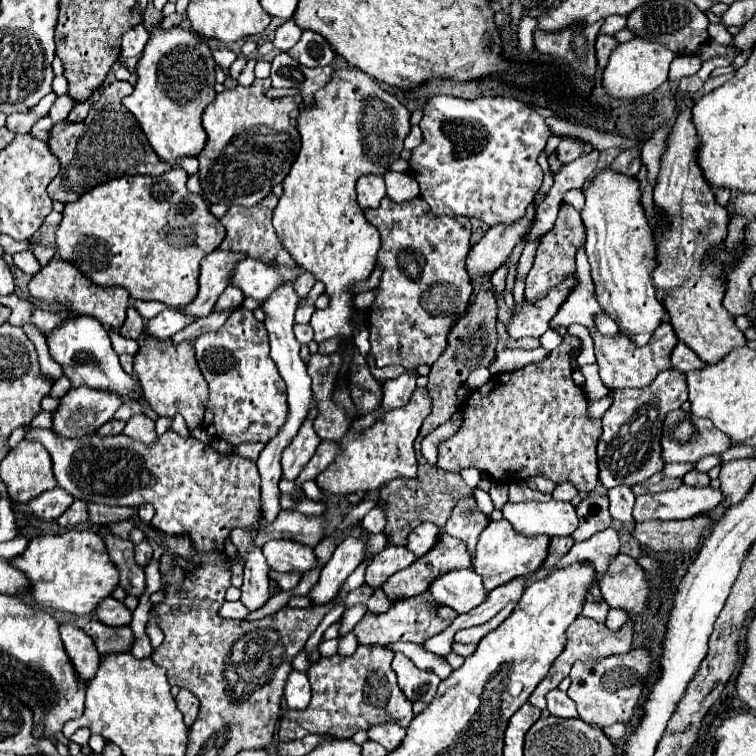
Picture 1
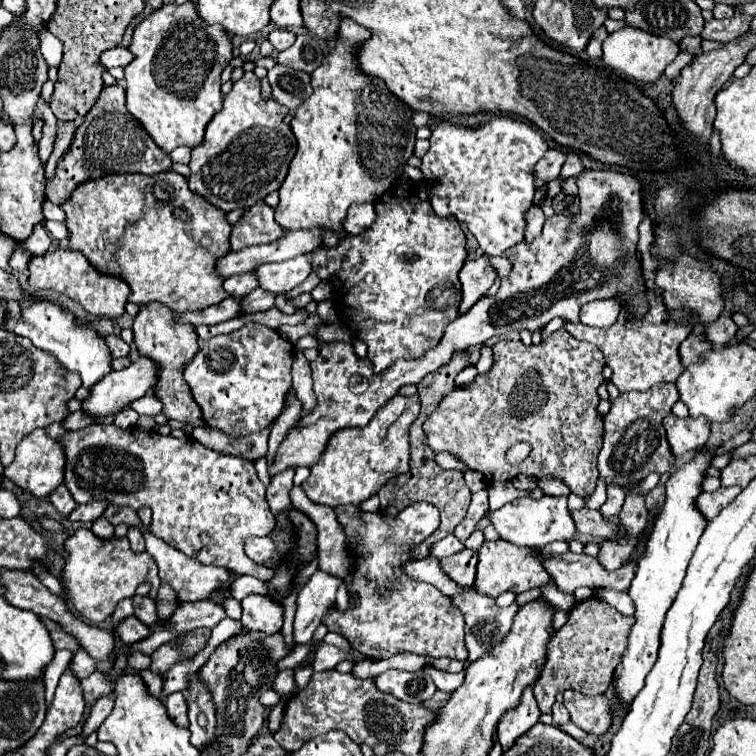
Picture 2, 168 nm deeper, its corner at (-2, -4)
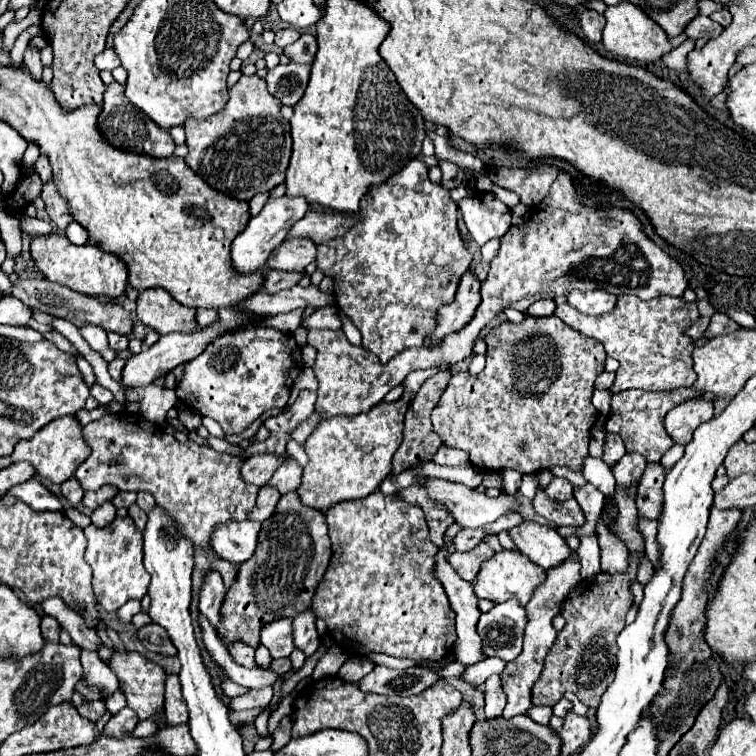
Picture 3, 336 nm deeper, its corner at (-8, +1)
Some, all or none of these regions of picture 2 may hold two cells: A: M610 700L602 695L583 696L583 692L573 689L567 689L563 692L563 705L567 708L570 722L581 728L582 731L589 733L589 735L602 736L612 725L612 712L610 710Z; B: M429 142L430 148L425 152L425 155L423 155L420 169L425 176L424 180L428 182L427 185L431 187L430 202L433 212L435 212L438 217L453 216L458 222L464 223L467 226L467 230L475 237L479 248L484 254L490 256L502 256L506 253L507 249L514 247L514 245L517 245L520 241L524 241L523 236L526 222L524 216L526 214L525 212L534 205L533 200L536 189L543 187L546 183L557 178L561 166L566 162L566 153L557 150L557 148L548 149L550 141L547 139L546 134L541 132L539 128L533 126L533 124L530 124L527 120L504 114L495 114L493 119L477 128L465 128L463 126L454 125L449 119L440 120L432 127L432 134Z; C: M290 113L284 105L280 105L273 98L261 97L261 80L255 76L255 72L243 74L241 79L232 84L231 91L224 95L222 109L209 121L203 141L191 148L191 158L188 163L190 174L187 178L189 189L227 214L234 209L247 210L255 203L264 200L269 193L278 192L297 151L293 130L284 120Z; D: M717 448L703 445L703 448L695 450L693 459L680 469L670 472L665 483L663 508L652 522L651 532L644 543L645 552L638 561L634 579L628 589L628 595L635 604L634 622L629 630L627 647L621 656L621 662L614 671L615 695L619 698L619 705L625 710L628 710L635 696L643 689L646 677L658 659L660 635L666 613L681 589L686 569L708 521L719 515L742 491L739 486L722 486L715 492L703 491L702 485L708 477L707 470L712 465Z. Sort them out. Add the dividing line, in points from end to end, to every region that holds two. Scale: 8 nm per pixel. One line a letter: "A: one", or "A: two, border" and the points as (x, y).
A: one
B: two, border (548, 149), (538, 159), (532, 170), (533, 184), (536, 188)
C: one
D: two, border (702, 490), (696, 497), (695, 505), (707, 521)

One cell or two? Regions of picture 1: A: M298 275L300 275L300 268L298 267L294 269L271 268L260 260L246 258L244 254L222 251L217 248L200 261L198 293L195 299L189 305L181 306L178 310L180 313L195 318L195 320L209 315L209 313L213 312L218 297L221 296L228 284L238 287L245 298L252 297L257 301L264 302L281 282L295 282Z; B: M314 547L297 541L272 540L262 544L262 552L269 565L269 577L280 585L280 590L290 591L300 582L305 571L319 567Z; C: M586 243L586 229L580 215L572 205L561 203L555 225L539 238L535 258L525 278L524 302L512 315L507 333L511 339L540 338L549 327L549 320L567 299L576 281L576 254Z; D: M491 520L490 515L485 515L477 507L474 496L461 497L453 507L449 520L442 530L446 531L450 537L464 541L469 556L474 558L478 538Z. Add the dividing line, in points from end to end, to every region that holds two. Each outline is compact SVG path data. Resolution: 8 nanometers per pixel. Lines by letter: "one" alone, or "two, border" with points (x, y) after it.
A: two, border (246, 258), (240, 260), (233, 267), (232, 273), (228, 278), (229, 283)
B: two, border (270, 570), (286, 572), (302, 573)
C: two, border (574, 275), (568, 276), (538, 300), (531, 303), (524, 302)
D: one

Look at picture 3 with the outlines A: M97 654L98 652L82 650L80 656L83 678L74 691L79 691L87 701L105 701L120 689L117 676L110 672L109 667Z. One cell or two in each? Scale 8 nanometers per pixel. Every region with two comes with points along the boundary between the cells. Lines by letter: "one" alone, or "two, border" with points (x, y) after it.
A: two, border (84, 678), (85, 684), (95, 688), (101, 698)

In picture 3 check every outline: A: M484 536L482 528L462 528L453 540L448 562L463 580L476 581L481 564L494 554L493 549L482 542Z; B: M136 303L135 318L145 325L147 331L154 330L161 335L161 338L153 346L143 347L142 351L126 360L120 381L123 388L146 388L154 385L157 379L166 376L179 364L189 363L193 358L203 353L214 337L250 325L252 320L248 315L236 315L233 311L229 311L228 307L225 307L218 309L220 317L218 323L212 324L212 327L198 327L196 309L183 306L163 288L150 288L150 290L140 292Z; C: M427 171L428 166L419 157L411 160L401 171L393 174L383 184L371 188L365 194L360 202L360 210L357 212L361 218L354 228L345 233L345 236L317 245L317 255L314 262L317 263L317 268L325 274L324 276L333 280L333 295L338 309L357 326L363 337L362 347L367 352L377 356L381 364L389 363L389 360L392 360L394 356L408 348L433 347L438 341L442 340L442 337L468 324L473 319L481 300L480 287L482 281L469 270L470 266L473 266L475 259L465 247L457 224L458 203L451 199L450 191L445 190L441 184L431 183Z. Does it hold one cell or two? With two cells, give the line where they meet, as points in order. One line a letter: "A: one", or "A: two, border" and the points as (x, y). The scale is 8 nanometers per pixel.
A: two, border (481, 542), (466, 551), (453, 550)
B: two, border (198, 327), (191, 334), (172, 332), (161, 335)
C: two, border (468, 270), (460, 277), (452, 301), (438, 311), (435, 329), (424, 346)

